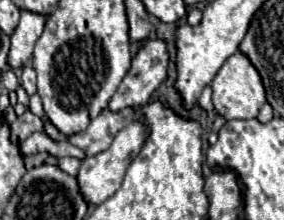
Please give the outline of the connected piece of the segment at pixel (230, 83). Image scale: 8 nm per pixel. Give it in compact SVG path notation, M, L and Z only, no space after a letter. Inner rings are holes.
M241 52L233 54L231 58L227 58L227 62L217 72L211 88L213 88L213 106L215 106L215 112L219 116L223 116L225 120L255 118L259 114L259 108L265 104L263 82L259 78L257 70L251 66L251 62L247 62L247 58Z

